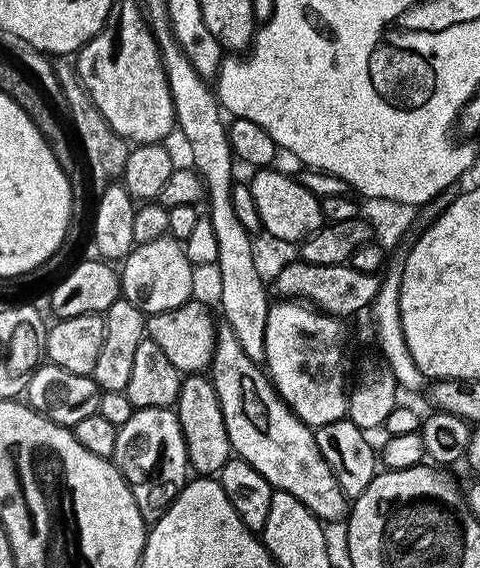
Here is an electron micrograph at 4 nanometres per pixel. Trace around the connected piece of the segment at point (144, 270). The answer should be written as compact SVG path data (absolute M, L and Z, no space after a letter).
M169 235L155 239L153 243L135 245L130 254L120 265L120 293L127 297L136 307L140 307L143 313L149 315L160 311L172 311L176 307L186 304L192 298L192 273L194 266L190 264L183 242L177 241Z

